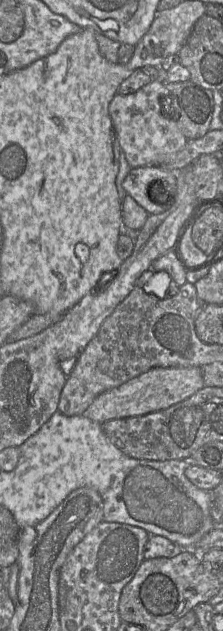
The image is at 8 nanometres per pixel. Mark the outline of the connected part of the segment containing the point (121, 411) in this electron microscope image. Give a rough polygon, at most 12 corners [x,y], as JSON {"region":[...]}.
{"region":[[154,367],[98,395],[98,423],[167,409],[204,386],[201,367]]}

